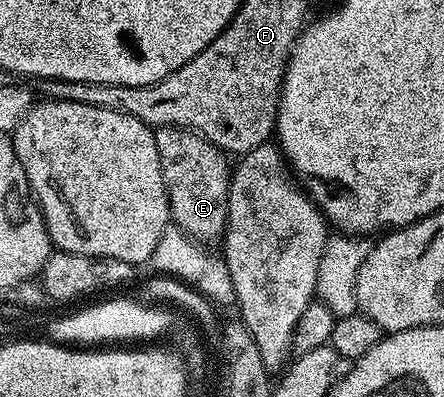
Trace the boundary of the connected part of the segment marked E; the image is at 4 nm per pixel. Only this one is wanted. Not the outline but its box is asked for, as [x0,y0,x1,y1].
[153,125,230,242]

